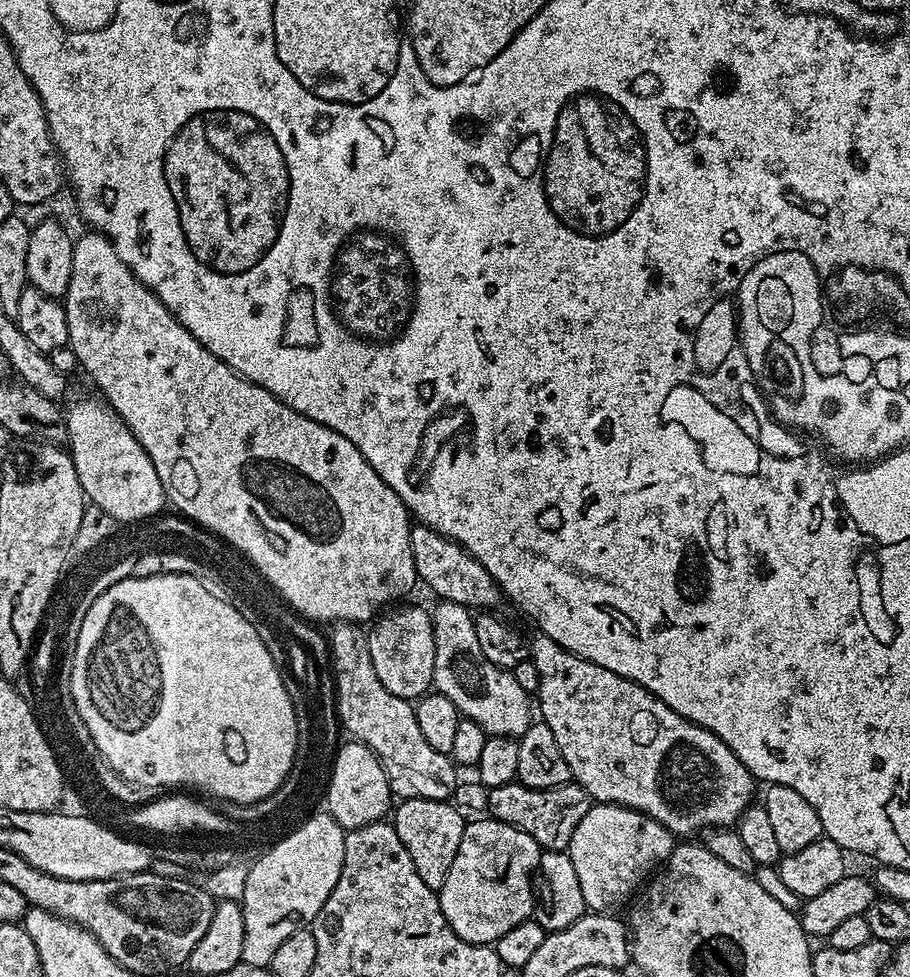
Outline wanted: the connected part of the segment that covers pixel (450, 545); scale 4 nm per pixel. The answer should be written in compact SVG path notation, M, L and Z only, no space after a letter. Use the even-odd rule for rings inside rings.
M417 523L410 534L410 550L414 554L419 583L425 584L436 598L449 600L469 610L496 610L502 601L500 587L486 566L474 559L461 544L456 544L446 536L439 536L426 525Z

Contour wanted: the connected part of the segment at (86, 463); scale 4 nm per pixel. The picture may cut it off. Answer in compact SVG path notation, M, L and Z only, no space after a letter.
M99 394L69 399L62 418L68 427L67 451L70 453L80 488L95 507L106 510L125 524L135 525L135 520L159 517L166 508L162 478L154 470L154 462L142 450L138 438L122 422L107 400Z

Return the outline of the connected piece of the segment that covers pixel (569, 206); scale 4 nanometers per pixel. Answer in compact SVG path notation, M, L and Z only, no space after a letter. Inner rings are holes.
M581 94L558 114L556 133L544 160L544 197L566 227L586 236L613 232L632 216L644 196L647 177L644 139L632 119L612 101Z

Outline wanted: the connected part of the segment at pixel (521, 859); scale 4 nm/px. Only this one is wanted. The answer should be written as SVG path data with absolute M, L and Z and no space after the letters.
M483 819L465 823L458 854L438 895L442 914L458 938L492 946L506 930L533 915L532 876L534 880L542 849L530 834L501 820Z

